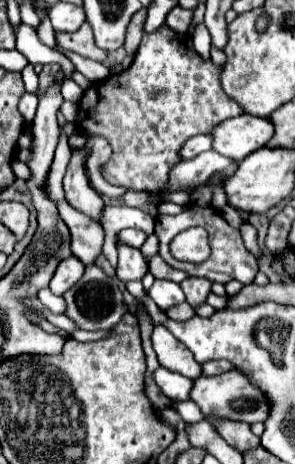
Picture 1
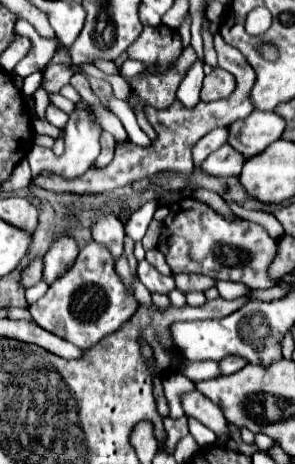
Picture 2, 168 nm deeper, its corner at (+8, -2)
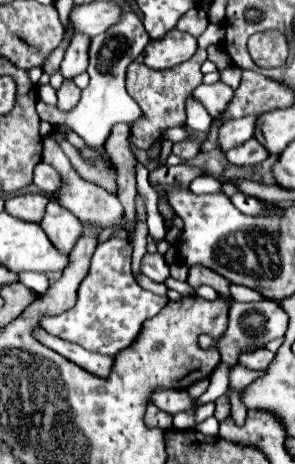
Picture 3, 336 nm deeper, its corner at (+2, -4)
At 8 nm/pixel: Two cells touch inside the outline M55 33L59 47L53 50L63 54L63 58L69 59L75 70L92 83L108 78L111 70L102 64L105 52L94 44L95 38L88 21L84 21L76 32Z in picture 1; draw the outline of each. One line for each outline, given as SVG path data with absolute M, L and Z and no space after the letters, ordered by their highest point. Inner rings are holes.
M84 21L81 28L76 32L61 33L56 31L55 33L59 47L75 52L82 57L84 56L84 58L102 63L105 52L94 44L95 38L92 36L92 27L90 27L88 21Z
M56 47L53 50L63 54L63 58L69 59L72 62L75 70L83 74L92 83L99 82L108 78L110 74L110 69L106 68L101 62L95 62L89 58L84 58L75 52L70 52L69 50L64 50L62 47Z

